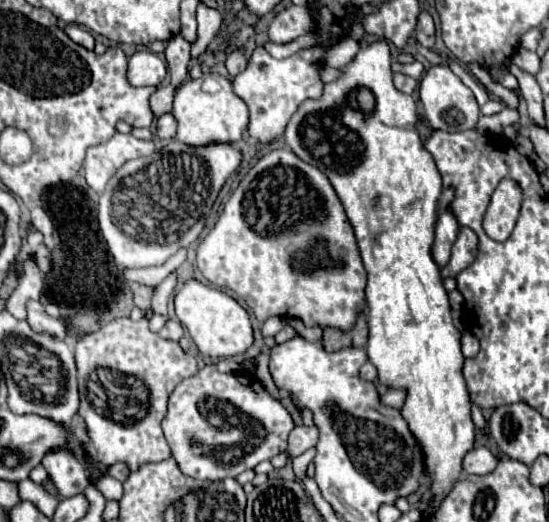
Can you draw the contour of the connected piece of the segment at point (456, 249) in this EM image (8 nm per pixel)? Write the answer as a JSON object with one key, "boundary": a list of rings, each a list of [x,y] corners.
{"boundary":[[[459,227],[459,235],[451,249],[449,263],[441,269],[441,277],[455,277],[459,271],[469,267],[477,253],[477,235],[469,227]]]}

